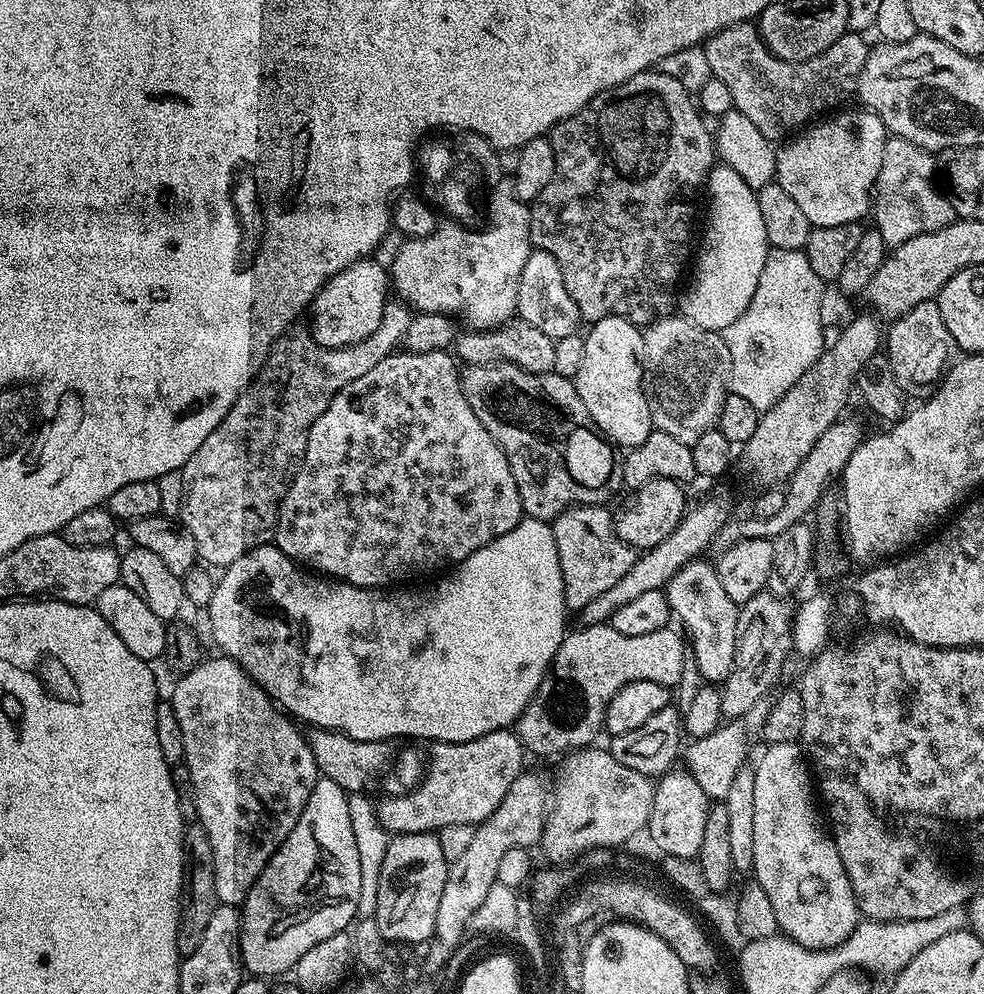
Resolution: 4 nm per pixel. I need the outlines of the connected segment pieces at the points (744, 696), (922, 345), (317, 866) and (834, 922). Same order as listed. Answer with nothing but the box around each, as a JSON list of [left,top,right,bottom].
[[720,590,794,721],[886,300,952,397],[240,776,362,978],[754,743,862,950]]

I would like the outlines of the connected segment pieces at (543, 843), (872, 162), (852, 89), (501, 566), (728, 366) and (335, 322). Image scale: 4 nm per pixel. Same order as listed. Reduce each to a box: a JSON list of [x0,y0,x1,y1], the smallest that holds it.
[[539,747,656,862],[775,106,890,228],[702,22,870,142],[206,518,566,744],[642,314,732,444],[310,258,390,346]]

